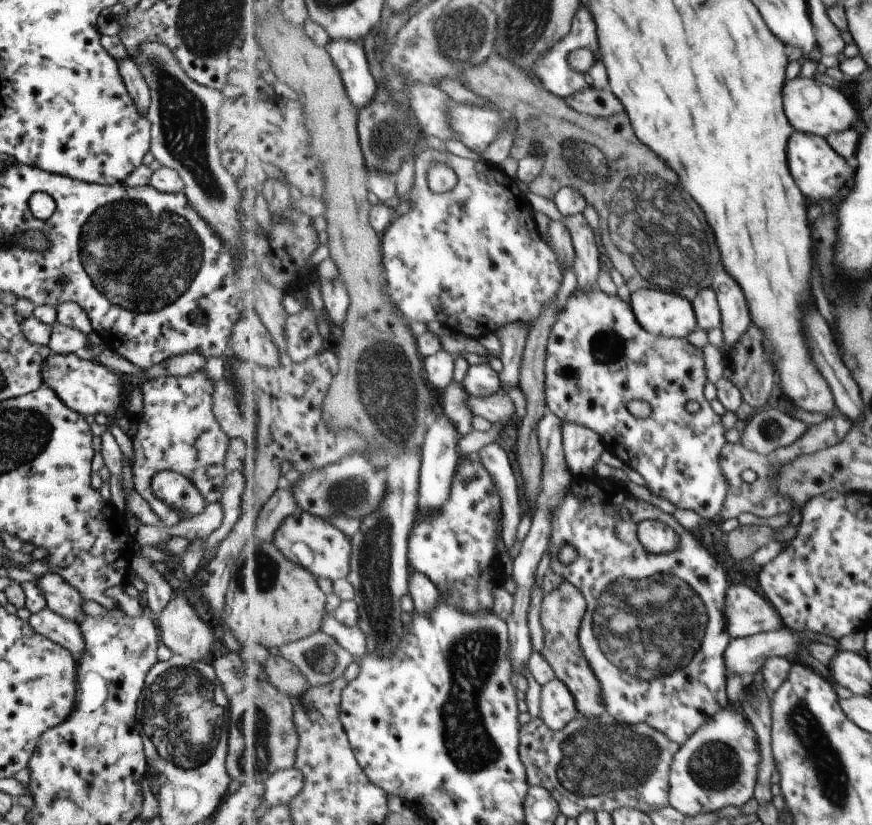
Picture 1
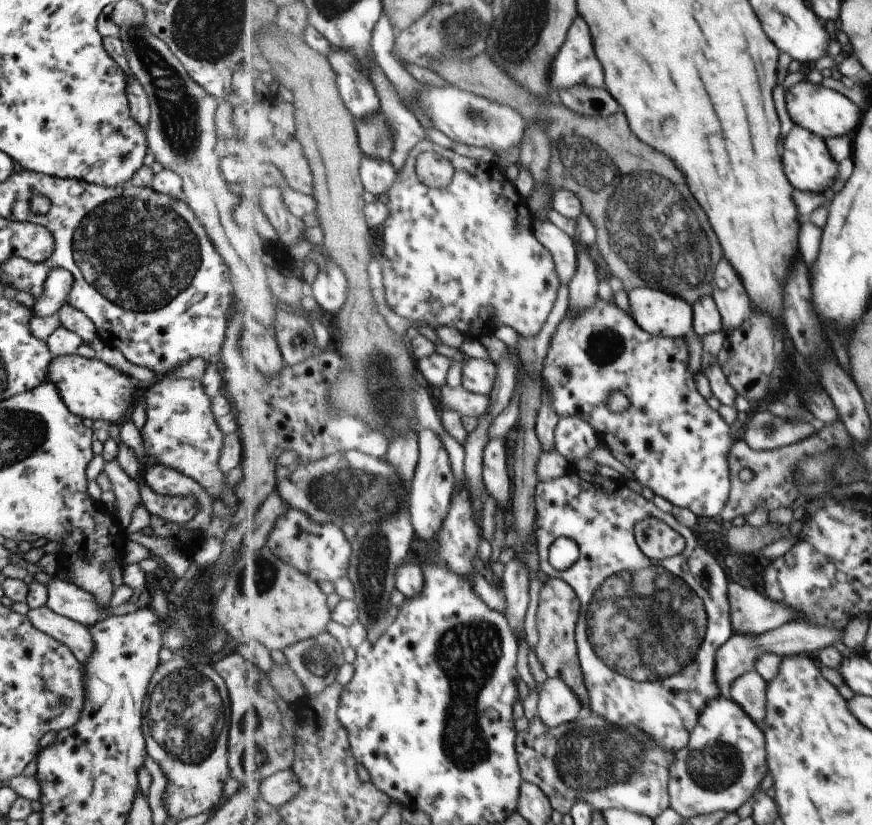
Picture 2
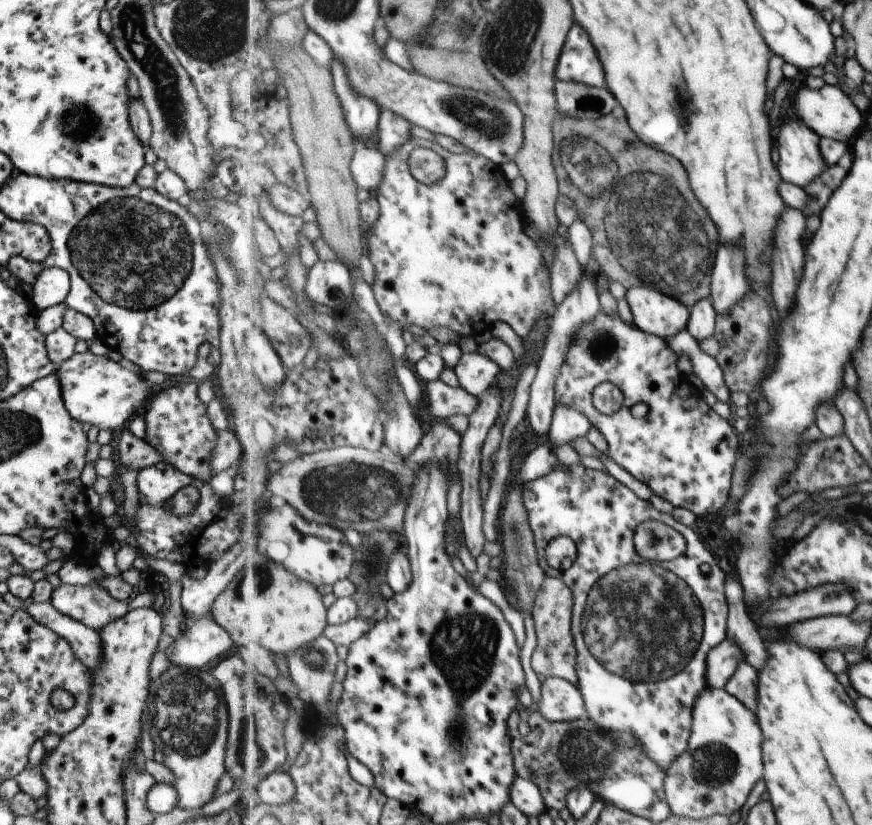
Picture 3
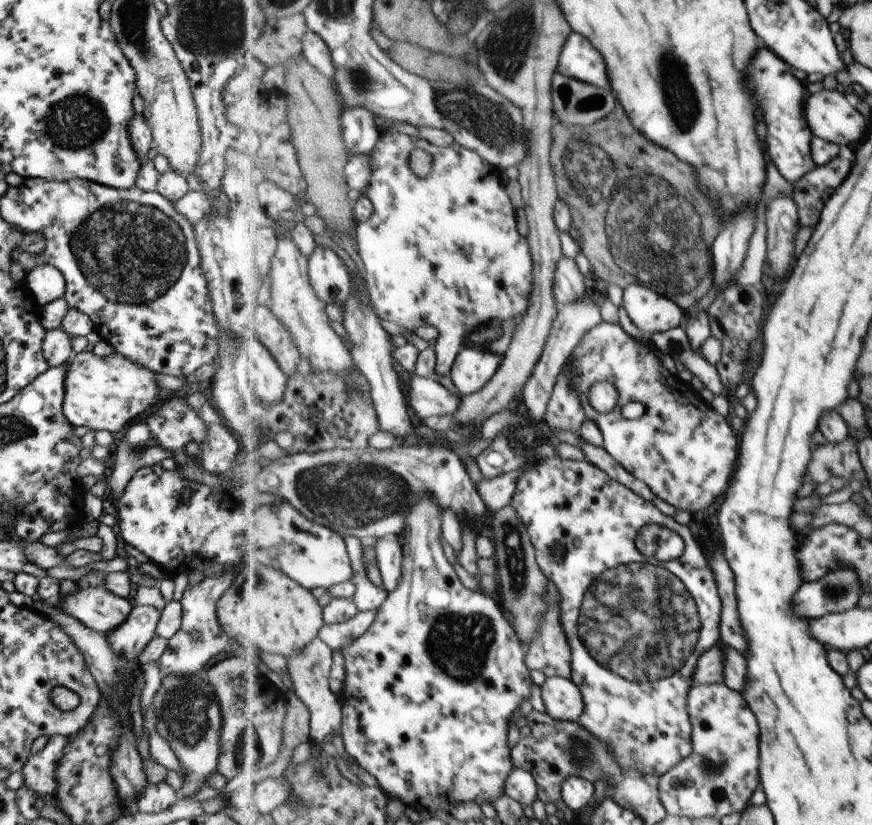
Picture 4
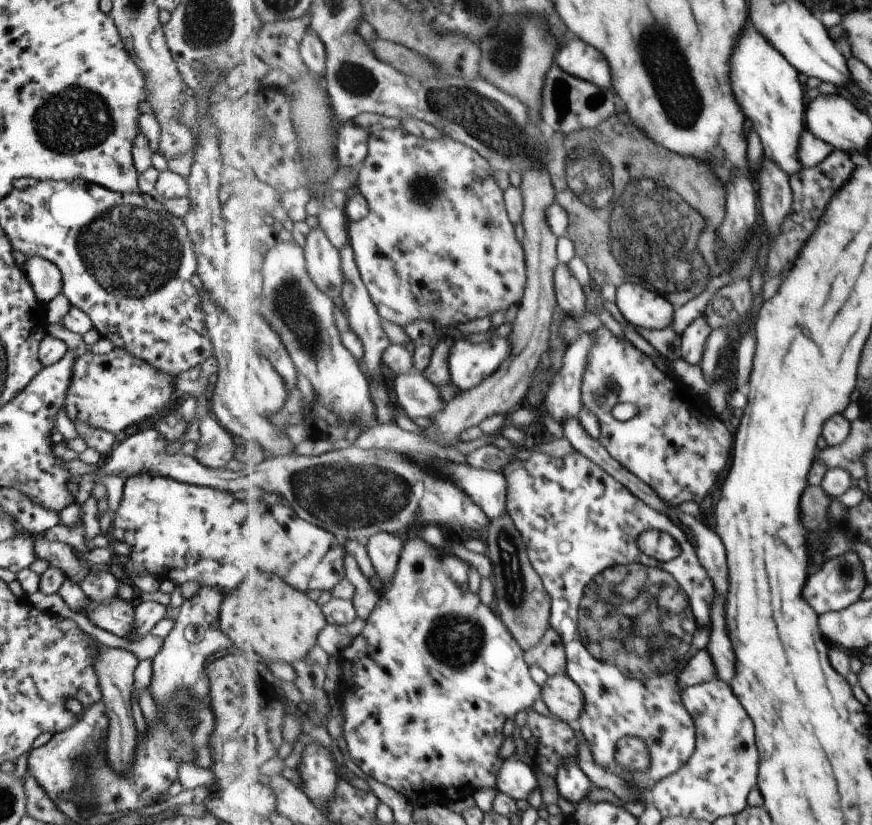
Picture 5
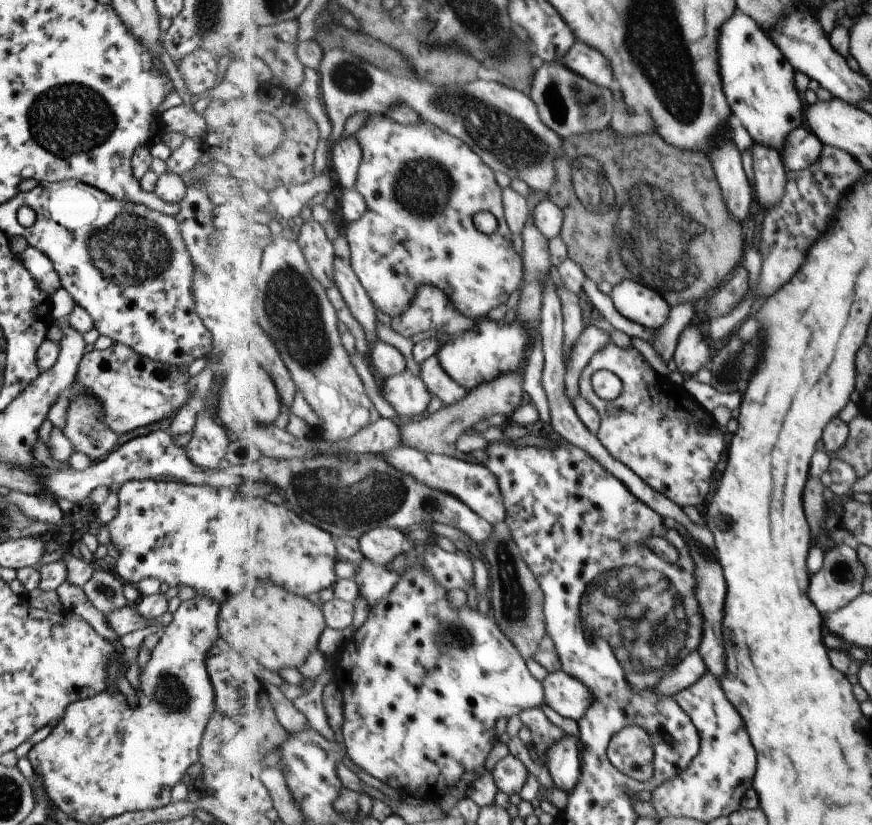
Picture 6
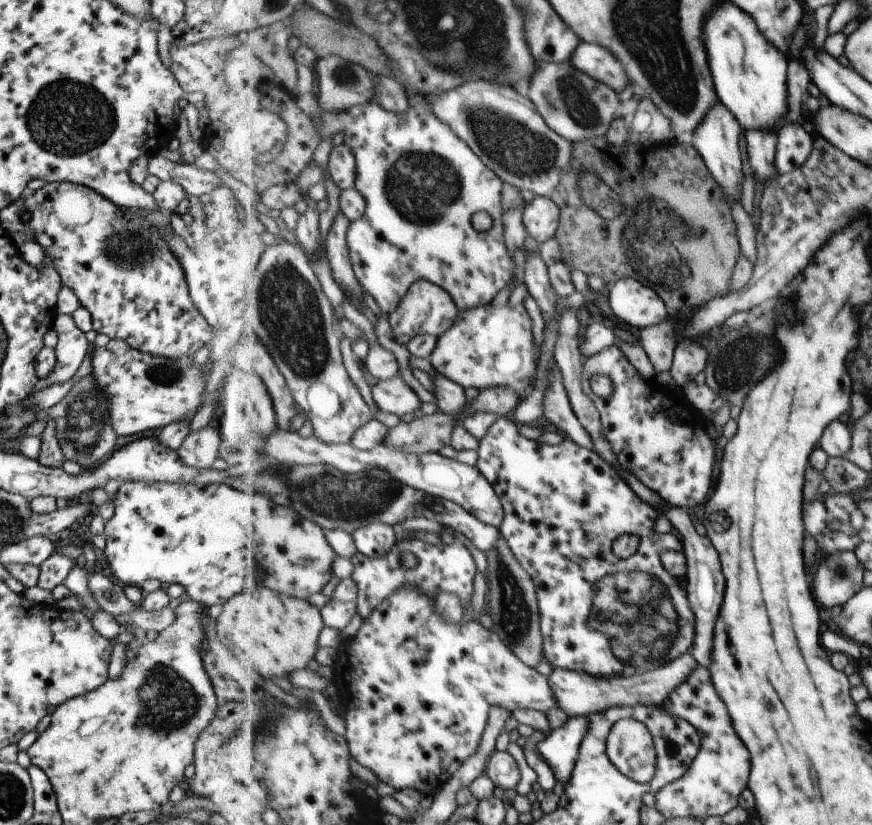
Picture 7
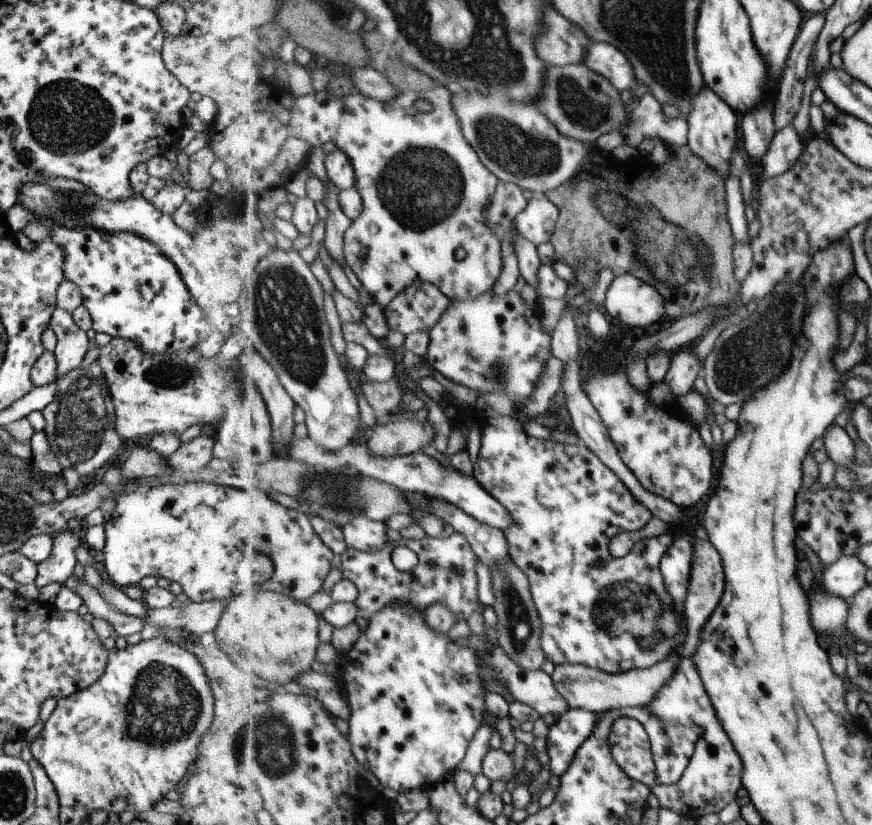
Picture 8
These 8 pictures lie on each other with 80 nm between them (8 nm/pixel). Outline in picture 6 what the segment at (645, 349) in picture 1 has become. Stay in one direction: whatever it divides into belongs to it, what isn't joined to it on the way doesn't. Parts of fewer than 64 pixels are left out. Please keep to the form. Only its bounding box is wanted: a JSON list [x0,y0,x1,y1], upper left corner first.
[579,341,727,508]

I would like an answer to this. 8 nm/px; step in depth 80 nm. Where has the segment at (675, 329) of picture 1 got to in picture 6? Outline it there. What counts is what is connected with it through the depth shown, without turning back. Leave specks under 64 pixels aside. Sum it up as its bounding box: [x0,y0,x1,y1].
[611,279,672,330]

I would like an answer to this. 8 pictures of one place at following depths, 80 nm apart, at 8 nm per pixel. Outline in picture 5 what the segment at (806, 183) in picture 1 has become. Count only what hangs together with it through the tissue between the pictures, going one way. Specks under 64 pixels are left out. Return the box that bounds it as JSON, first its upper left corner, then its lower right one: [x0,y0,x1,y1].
[733,22,807,176]

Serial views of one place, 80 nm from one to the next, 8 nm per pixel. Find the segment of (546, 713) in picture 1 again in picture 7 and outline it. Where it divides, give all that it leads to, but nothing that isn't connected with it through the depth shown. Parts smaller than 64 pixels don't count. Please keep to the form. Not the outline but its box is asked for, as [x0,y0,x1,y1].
[547,652,697,717]

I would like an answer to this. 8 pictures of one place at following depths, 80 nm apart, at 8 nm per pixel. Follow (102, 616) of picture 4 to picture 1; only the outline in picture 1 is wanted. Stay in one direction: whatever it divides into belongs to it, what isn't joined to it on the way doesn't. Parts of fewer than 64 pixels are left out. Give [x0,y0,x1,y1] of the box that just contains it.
[33,572,85,622]

